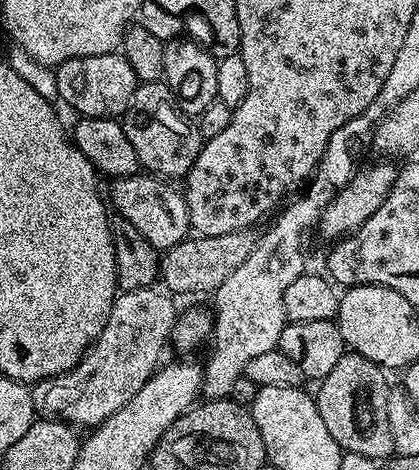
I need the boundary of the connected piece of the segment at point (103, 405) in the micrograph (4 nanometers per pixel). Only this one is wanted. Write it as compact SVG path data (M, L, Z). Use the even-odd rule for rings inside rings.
M155 287L121 291L110 310L110 318L102 334L84 353L84 357L70 371L63 372L60 376L52 376L48 380L37 380L31 385L32 410L39 419L60 420L80 430L91 430L106 422L110 414L118 414L118 410L122 410L122 406L126 406L126 402L130 402L130 398L134 398L134 394L138 394L138 390L146 386L156 369L161 367L160 355L163 354L164 347L169 347L172 327L176 325L178 315L178 308L172 305L173 297L163 291L156 291Z

